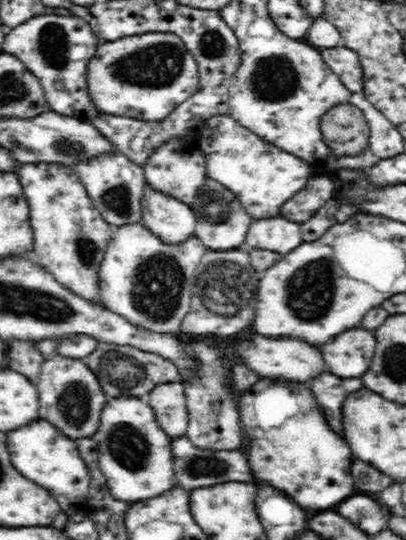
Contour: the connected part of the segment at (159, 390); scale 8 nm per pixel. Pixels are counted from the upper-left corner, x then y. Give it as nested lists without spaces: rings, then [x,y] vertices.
[[[181,382],[156,385],[147,395],[157,423],[172,438],[185,436],[188,426],[188,409],[185,407],[185,392]]]

